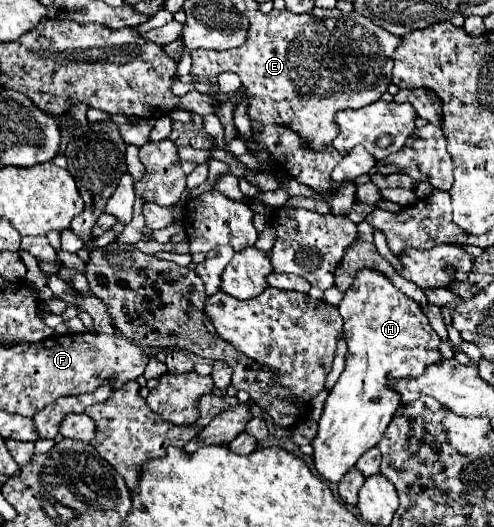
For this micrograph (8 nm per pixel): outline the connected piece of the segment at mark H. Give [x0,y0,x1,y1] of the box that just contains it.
[311,270,443,482]

